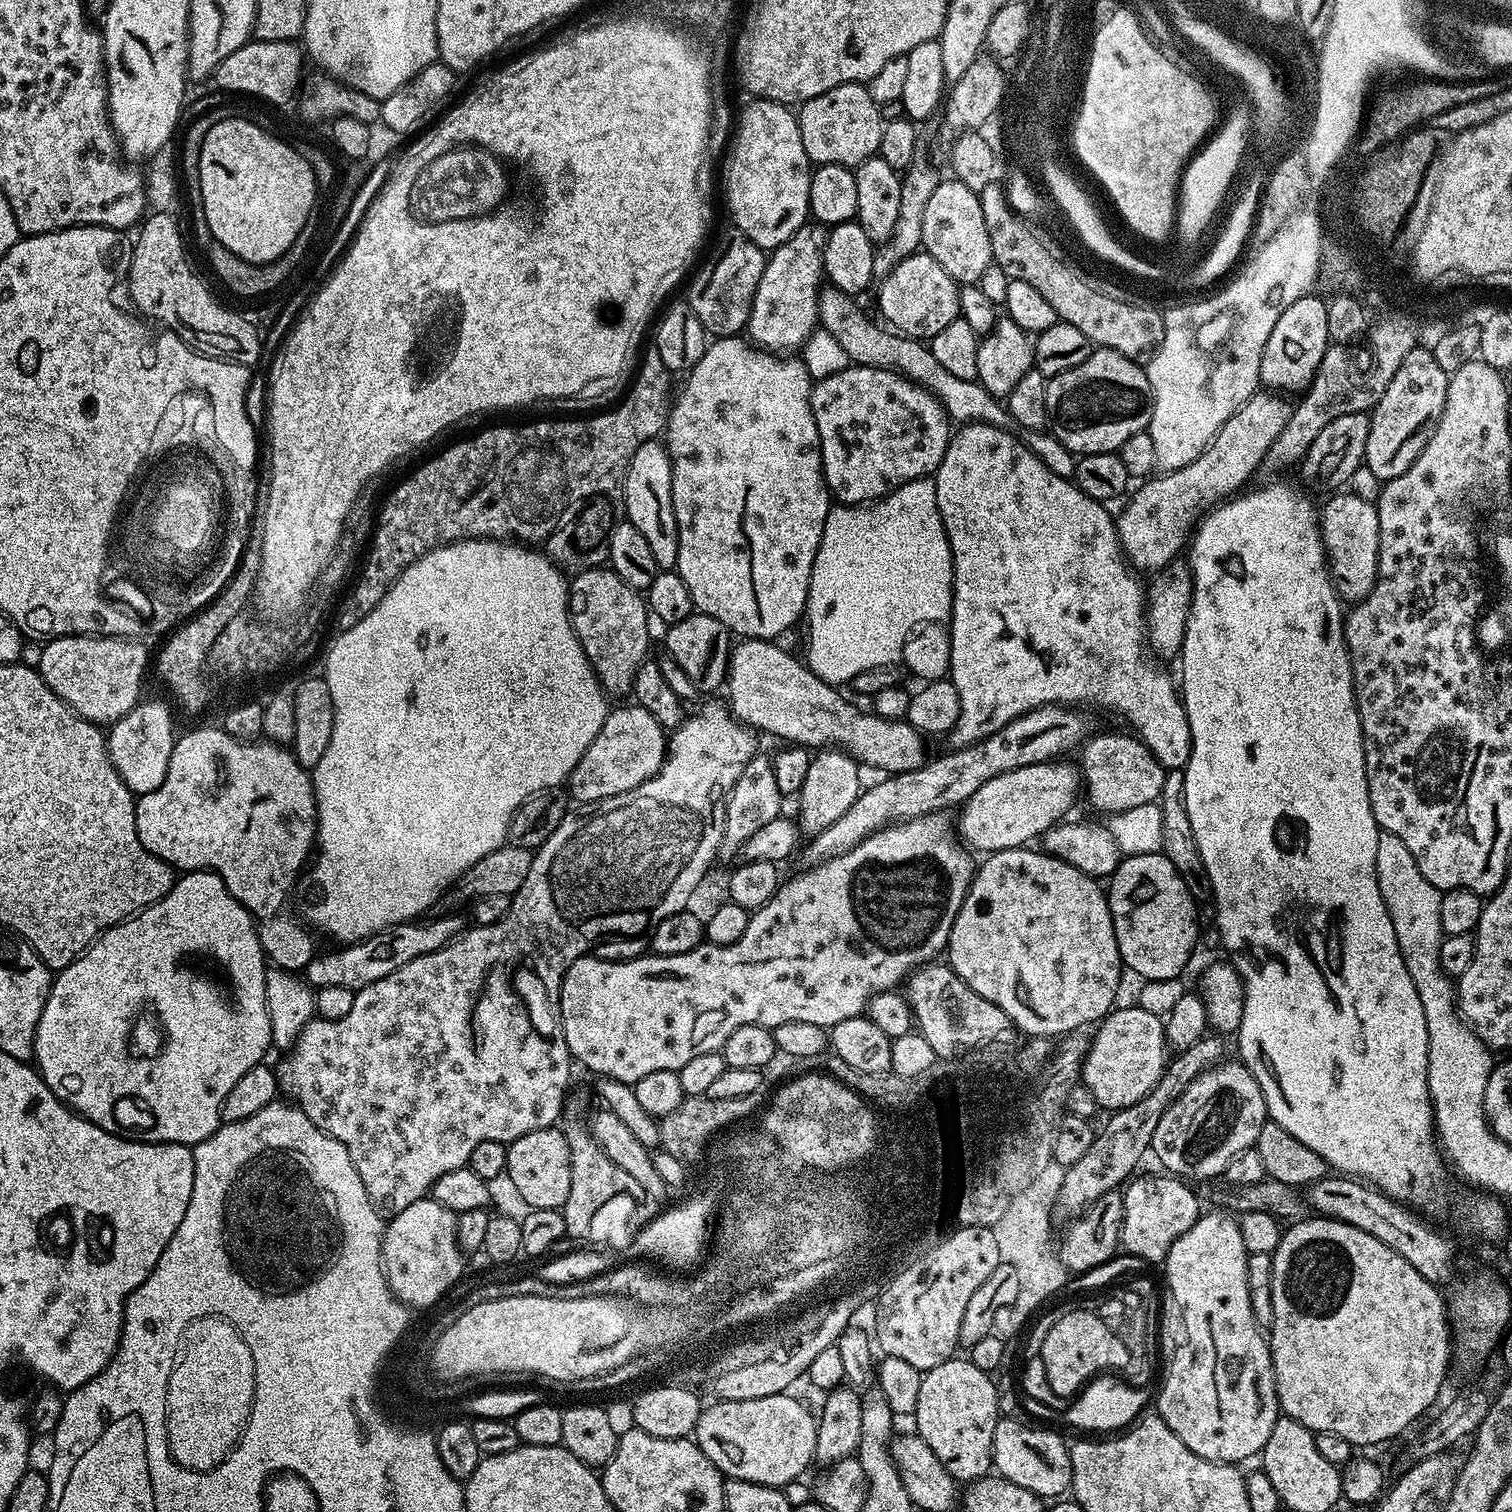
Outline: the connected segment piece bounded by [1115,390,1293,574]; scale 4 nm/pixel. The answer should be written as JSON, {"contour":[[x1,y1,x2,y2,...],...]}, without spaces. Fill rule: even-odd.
{"contour":[[1258,390,1220,427,1218,434,1198,459,1181,468,1156,474,1160,476,1153,475,1145,479,1141,483,1145,484,1127,497,1128,505,1121,510,1120,516,1118,512,1115,517,1116,536,1120,539,1127,563,1133,569,1141,568,1152,574,1167,567,1181,553,1179,550,1188,531,1190,536,1201,517,1233,494,1239,493,1244,482,1257,473,1271,444,1290,422,1293,405,1282,399,1281,395,1273,391]]}

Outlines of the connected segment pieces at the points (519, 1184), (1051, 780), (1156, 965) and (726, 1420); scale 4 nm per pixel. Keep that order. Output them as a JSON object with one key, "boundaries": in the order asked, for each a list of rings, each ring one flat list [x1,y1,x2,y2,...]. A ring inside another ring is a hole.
{"boundaries":[[[559,1127,530,1130,507,1145,508,1166,506,1177,516,1187,516,1192,528,1203,529,1209,563,1209,570,1191,570,1146]],[[1059,759,1050,760,1044,764,1031,764,1022,766,1018,770,1010,770,990,778,978,790,962,804,964,814,958,818,958,830,973,849,978,848,983,854,1001,852,1007,848,1023,848,1033,843,1032,839,1040,838,1048,828,1061,823,1071,810,1076,795,1082,792,1082,772,1075,764,1060,764]],[[1163,851,1125,855,1111,875,1110,883,1112,885,1107,885,1106,888,1108,909,1114,922,1114,934,1123,967,1133,968,1144,982,1179,977,1180,971,1187,966,1188,959,1192,956,1192,947,1196,944,1198,904,1193,900,1190,890,1186,890,1186,882,1182,882,1174,862,1170,862]],[[792,1394,750,1398,749,1400,716,1400,701,1411,694,1439,697,1446,710,1458,710,1462,725,1477,765,1484,767,1488,783,1489,784,1484,803,1474,816,1455,817,1417,811,1416]]]}

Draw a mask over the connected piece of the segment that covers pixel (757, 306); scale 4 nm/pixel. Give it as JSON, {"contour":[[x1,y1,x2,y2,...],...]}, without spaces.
{"contour":[[805,223,765,261,746,325,749,337,757,345,776,352,792,350,812,334,818,320,816,298,822,280,825,236,825,225]]}

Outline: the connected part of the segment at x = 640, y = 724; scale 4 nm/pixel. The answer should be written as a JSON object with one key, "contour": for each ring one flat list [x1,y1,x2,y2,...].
{"contour":[[613,707,602,722,602,730,598,730,598,738,594,738,586,754,582,754,570,777,570,792,575,799,577,796,577,801,605,800,608,796,634,790,634,786,655,776,663,766,666,730,654,718,654,714,650,714,650,710,631,707]]}

